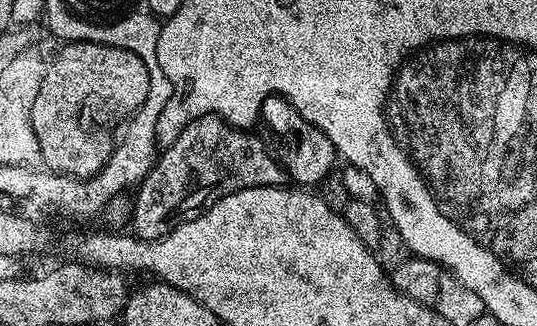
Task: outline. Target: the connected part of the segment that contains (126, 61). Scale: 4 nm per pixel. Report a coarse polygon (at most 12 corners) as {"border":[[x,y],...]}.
{"border":[[94,44],[48,60],[31,125],[41,163],[98,175],[149,70],[116,49],[109,95]]}

